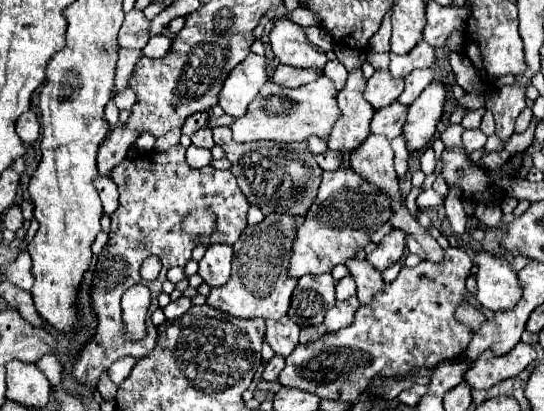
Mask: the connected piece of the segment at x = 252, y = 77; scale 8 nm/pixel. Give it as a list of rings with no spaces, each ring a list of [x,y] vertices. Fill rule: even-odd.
[[[250,53],[238,67],[234,67],[234,71],[230,71],[218,105],[224,109],[224,113],[242,117],[266,81],[266,57]]]

